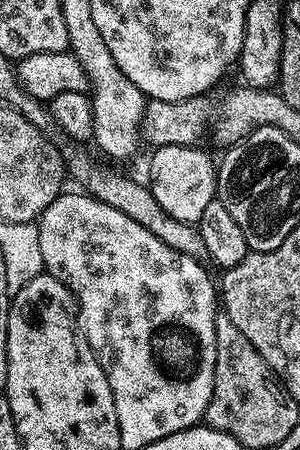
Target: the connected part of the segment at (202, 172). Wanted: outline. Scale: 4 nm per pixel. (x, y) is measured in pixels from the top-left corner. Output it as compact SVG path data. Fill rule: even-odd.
M168 144L157 146L150 159L148 186L160 207L184 223L197 224L206 206L216 196L216 165L197 146Z

